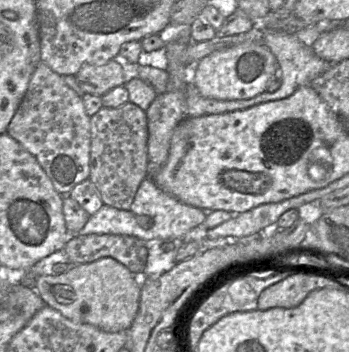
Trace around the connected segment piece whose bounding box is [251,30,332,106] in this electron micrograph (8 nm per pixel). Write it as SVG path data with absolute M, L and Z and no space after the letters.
M266 30L263 43L276 57L282 71L282 81L277 90L264 91L256 96L256 102L251 106L287 98L299 87L311 85L314 79L332 66L331 63L317 57L312 47L302 43L295 34Z

